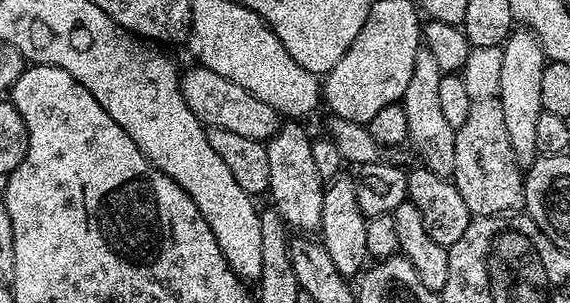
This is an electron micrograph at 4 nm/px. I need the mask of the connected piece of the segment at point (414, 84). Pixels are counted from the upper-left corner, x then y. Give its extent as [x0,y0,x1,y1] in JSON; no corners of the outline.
[402,47,456,177]

